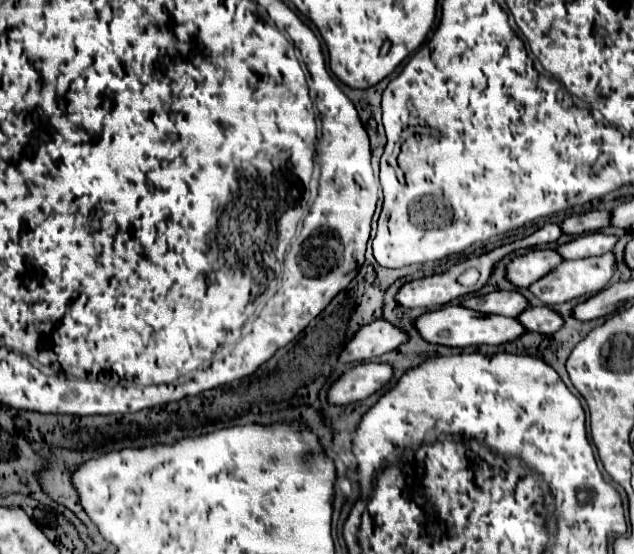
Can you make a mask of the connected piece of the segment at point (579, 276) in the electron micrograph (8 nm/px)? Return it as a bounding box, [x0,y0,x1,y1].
[531,252,615,304]

